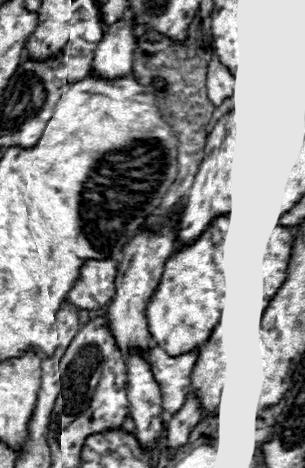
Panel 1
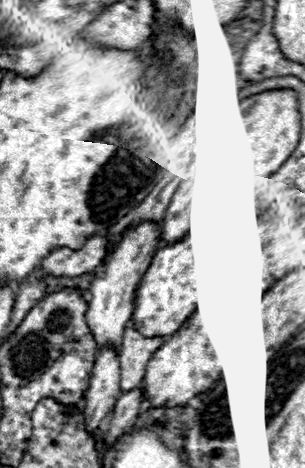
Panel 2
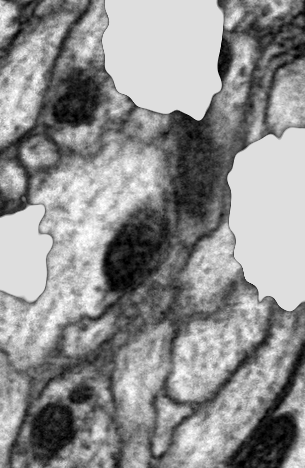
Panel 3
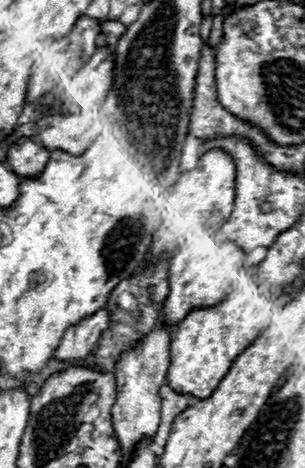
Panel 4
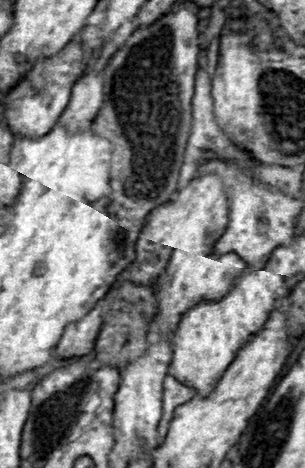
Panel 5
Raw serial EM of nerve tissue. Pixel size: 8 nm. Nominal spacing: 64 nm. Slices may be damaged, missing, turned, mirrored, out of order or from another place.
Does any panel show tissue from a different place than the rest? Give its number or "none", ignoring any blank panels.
none

